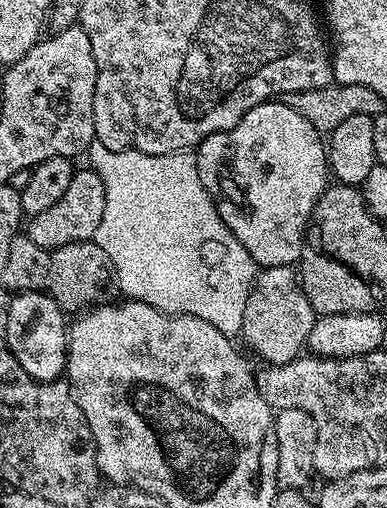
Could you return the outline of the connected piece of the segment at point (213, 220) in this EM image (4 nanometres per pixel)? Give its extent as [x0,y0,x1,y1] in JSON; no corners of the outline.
[86,141,258,336]

